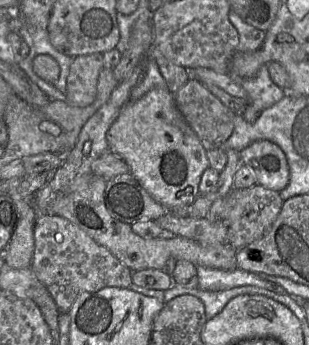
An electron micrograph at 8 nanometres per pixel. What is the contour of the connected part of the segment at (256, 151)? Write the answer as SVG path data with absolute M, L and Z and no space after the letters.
M258 140L239 152L242 164L254 173L257 184L277 192L289 182L290 172L283 150L269 140Z

